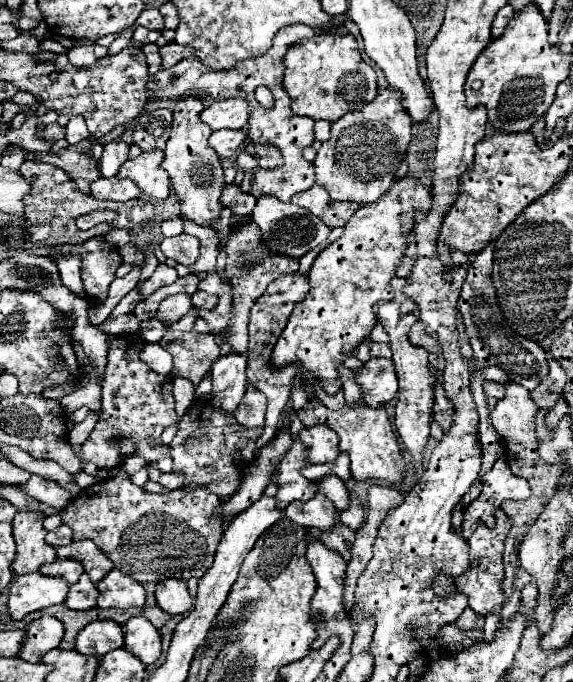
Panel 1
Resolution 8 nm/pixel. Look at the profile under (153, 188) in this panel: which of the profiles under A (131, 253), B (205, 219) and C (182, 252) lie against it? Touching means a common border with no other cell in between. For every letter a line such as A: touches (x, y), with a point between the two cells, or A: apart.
A: apart
B: touches (165, 171)
C: apart

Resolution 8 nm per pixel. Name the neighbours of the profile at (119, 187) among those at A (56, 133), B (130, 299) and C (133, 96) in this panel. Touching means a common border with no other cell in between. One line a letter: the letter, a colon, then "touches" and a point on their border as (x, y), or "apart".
A: apart
B: apart
C: apart

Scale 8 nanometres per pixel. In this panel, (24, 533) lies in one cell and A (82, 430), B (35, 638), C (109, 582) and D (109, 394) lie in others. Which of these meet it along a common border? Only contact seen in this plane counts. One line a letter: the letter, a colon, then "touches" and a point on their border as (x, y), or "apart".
A: apart
B: apart
C: apart
D: apart

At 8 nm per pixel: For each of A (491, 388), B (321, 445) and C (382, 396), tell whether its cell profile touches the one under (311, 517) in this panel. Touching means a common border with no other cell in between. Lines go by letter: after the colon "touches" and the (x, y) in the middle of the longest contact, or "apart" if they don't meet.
A: apart
B: apart
C: apart

